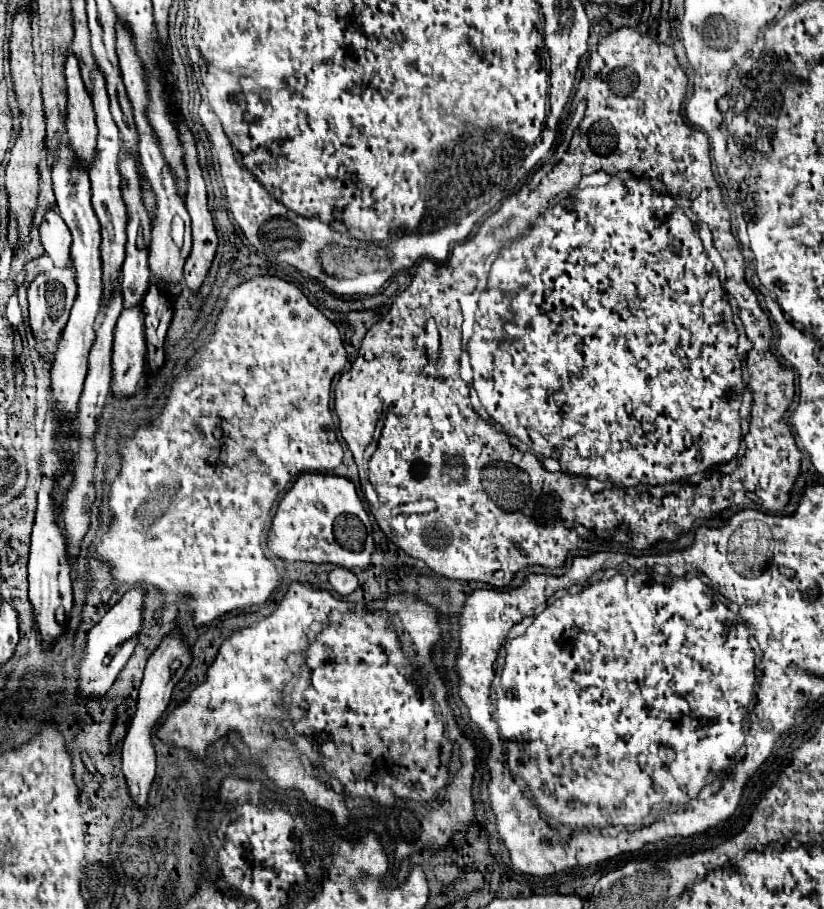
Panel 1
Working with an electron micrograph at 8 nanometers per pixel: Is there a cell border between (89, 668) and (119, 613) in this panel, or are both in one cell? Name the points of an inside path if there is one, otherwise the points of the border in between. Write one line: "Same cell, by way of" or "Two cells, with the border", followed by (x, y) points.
Same cell, by way of (104, 640)

